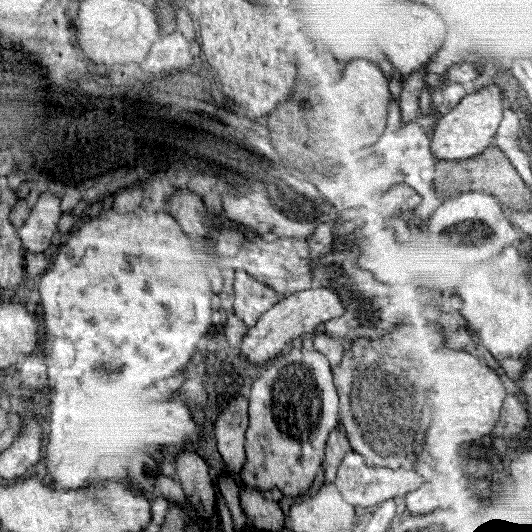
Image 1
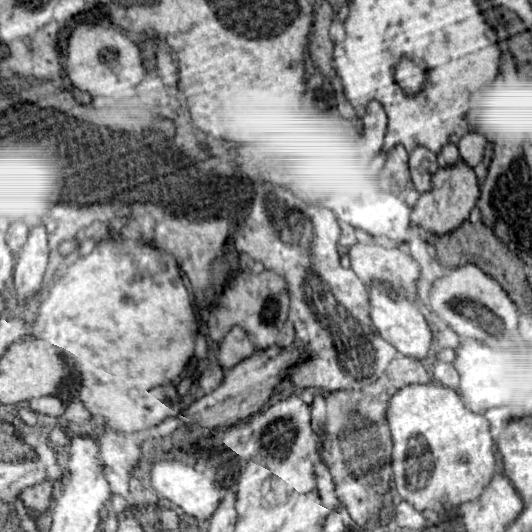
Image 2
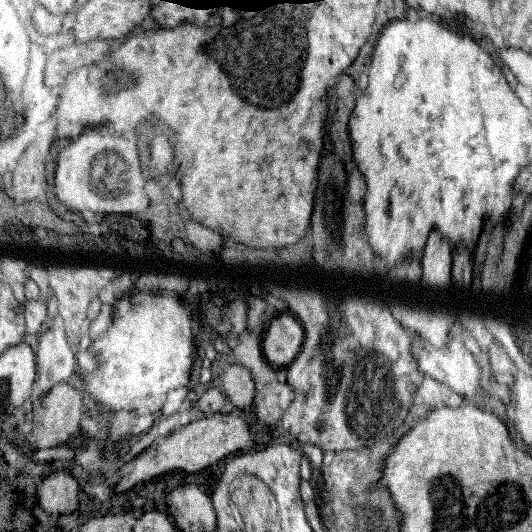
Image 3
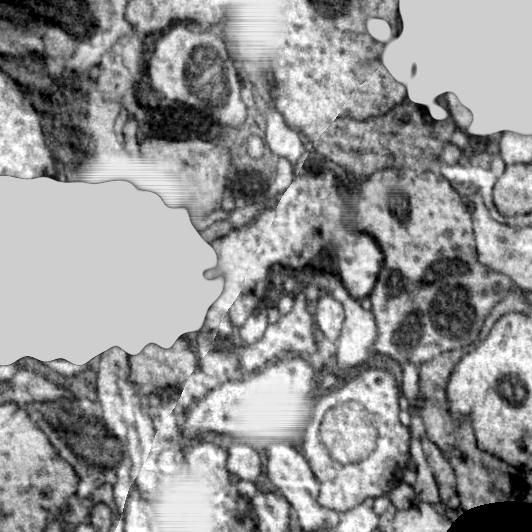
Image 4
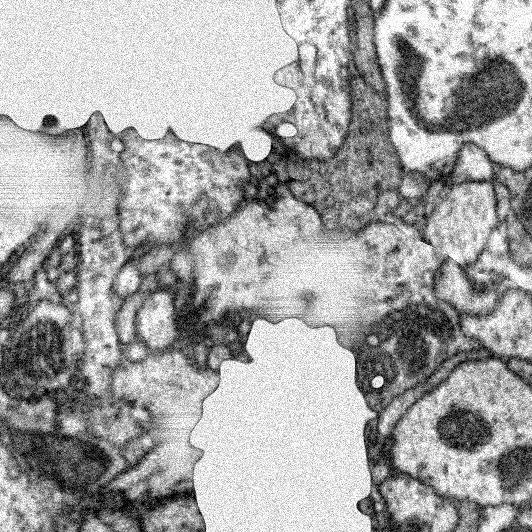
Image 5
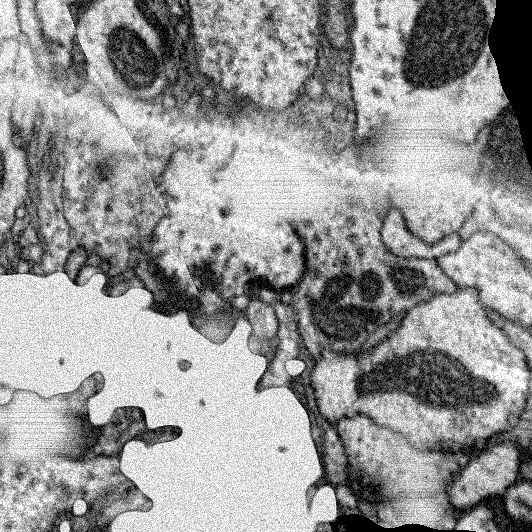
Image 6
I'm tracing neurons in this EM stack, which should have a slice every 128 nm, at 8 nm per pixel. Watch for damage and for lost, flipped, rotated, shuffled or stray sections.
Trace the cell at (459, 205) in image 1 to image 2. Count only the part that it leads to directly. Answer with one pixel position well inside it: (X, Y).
(473, 306)

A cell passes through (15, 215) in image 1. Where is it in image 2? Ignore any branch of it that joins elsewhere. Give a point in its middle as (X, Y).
(17, 236)

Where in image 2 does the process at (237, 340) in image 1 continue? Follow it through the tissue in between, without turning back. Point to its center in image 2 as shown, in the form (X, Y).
(212, 378)

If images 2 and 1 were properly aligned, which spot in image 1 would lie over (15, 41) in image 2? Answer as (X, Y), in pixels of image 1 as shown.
(27, 22)

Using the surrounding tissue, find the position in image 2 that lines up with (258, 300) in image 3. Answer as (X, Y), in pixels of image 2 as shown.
(245, 274)

